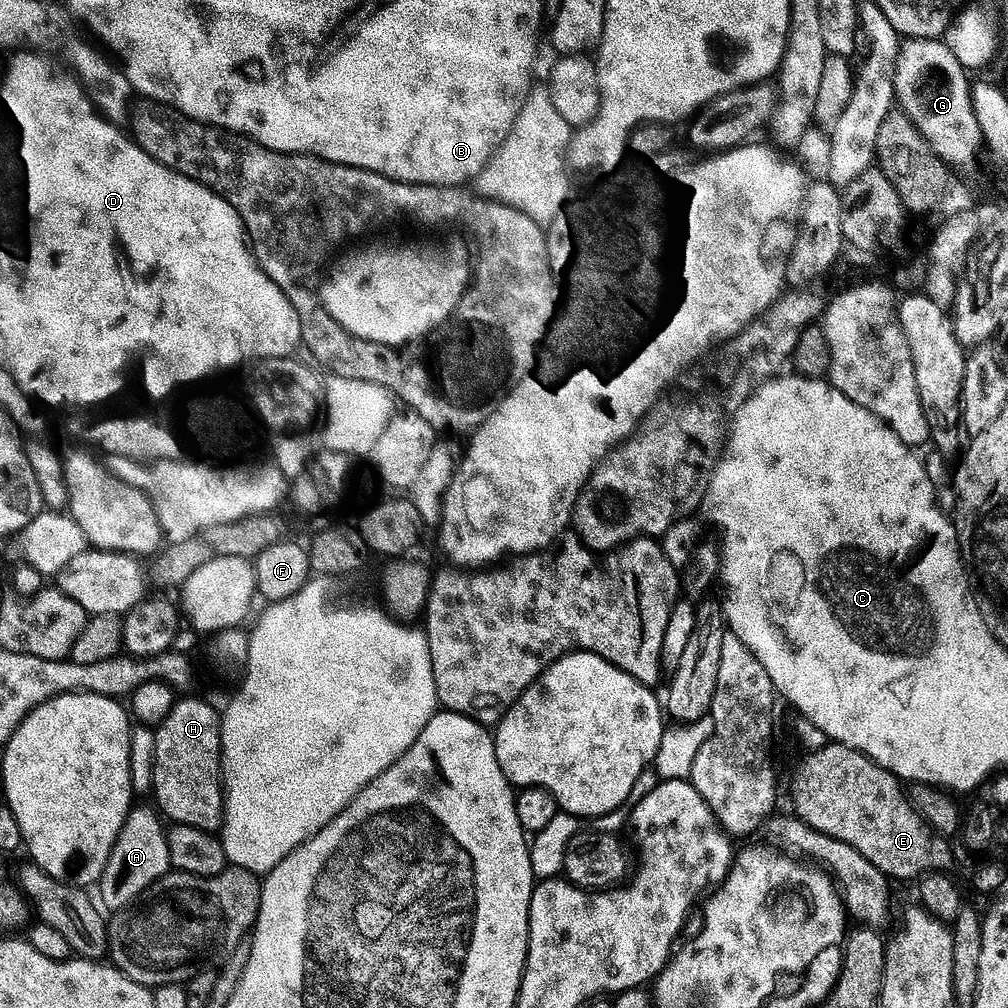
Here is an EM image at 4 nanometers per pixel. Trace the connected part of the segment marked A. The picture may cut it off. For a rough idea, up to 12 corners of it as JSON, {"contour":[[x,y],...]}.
{"contour":[[133,807],[98,885],[109,913],[133,907],[173,866],[165,821]]}

